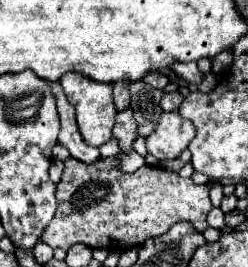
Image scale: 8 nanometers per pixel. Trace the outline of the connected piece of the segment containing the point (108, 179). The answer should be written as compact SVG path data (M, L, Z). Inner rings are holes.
M68 158L62 174L62 180L56 186L56 200L58 208L52 218L52 222L42 232L40 240L46 242L52 248L68 250L74 244L86 244L90 248L108 248L108 250L126 250L140 246L148 238L156 238L170 230L176 222L190 222L198 232L204 232L208 228L206 216L212 210L208 190L210 184L198 186L190 178L182 178L176 172L168 172L164 168L156 166L142 166L132 174L124 174L118 170L116 158L100 158L92 164L84 164L80 160Z

